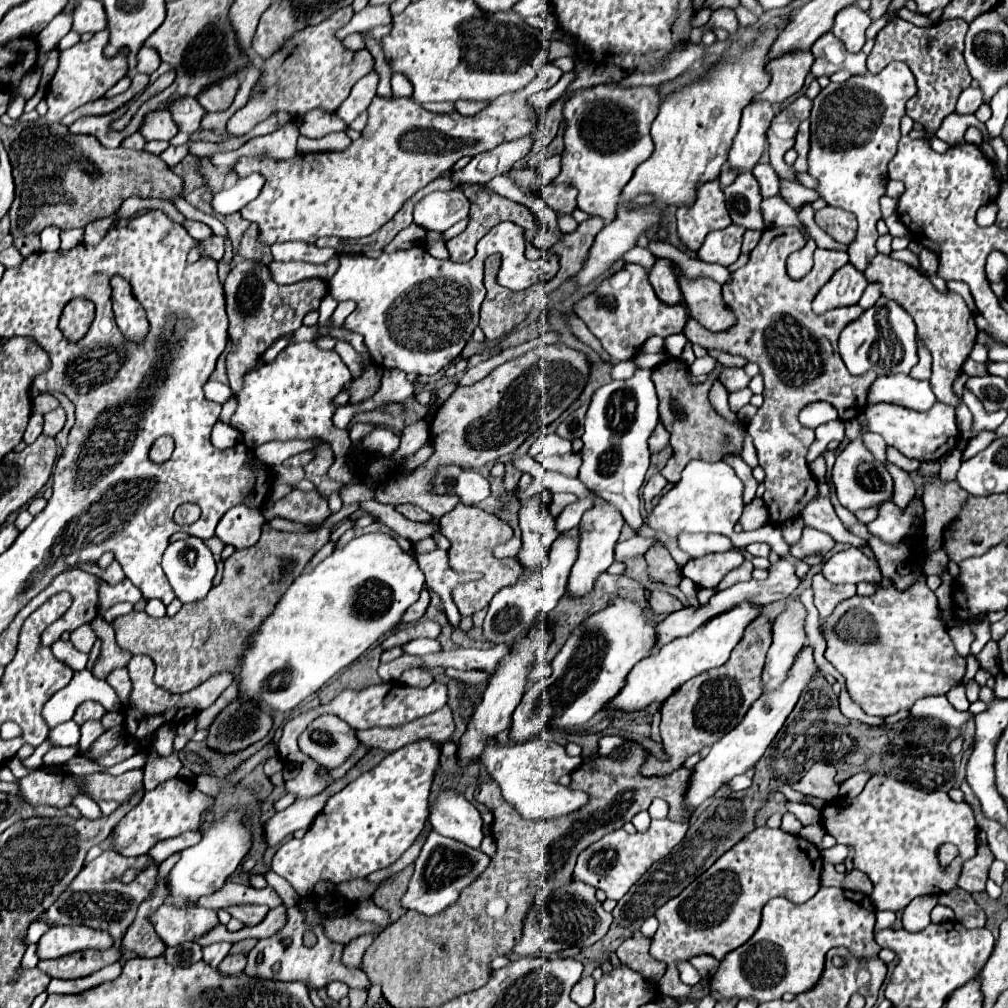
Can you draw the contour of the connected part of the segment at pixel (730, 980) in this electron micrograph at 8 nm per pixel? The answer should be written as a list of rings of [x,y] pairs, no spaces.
[[[825,888],[807,900],[805,904],[793,904],[785,898],[773,898],[763,908],[763,920],[757,932],[737,950],[729,952],[721,960],[719,970],[709,978],[709,994],[719,1000],[755,1000],[767,1002],[781,998],[785,992],[799,994],[807,992],[817,984],[825,954],[831,948],[847,948],[857,958],[873,958],[881,952],[879,944],[873,938],[875,926],[875,908],[869,900],[869,908],[861,902],[849,898],[851,892],[843,888]]]

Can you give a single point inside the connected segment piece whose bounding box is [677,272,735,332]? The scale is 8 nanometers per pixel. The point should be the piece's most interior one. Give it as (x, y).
(703, 298)

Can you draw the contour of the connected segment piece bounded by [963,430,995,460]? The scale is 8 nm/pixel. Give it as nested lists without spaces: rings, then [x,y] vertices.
[[[981,430],[977,436],[973,436],[973,438],[969,440],[969,444],[967,444],[965,452],[963,452],[963,460],[975,456],[977,452],[981,452],[993,438],[995,438],[995,430]]]

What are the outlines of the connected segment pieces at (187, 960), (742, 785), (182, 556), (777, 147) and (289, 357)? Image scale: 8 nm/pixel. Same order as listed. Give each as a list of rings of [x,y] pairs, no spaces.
[[[195,942],[173,946],[165,950],[165,958],[171,966],[191,966],[193,962],[201,960],[201,946]]]
[[[751,768],[749,772],[745,772],[745,774],[735,776],[735,778],[729,782],[731,790],[734,792],[749,788],[751,776],[753,776],[753,768]]]
[[[189,536],[185,540],[175,540],[167,546],[163,554],[163,572],[167,574],[175,596],[181,602],[193,602],[193,600],[205,598],[207,592],[211,590],[211,582],[215,576],[215,560],[211,550],[205,546],[201,538]]]
[[[799,96],[793,104],[789,104],[785,110],[781,110],[779,116],[773,118],[767,140],[769,140],[769,154],[771,154],[771,166],[777,170],[777,174],[785,180],[797,182],[797,172],[783,162],[785,150],[793,148],[793,136],[797,134],[797,128],[801,120],[807,120],[811,112],[811,100],[807,96]]]
[[[313,342],[287,346],[273,362],[261,364],[261,368],[245,376],[243,390],[237,394],[239,406],[231,418],[231,426],[243,432],[243,442],[251,450],[271,440],[305,440],[313,436],[325,438],[335,454],[335,463],[329,469],[328,476],[347,484],[353,478],[353,461],[347,456],[351,440],[347,430],[337,430],[331,422],[335,412],[331,398],[339,394],[349,380],[351,372],[335,350],[319,350]]]

